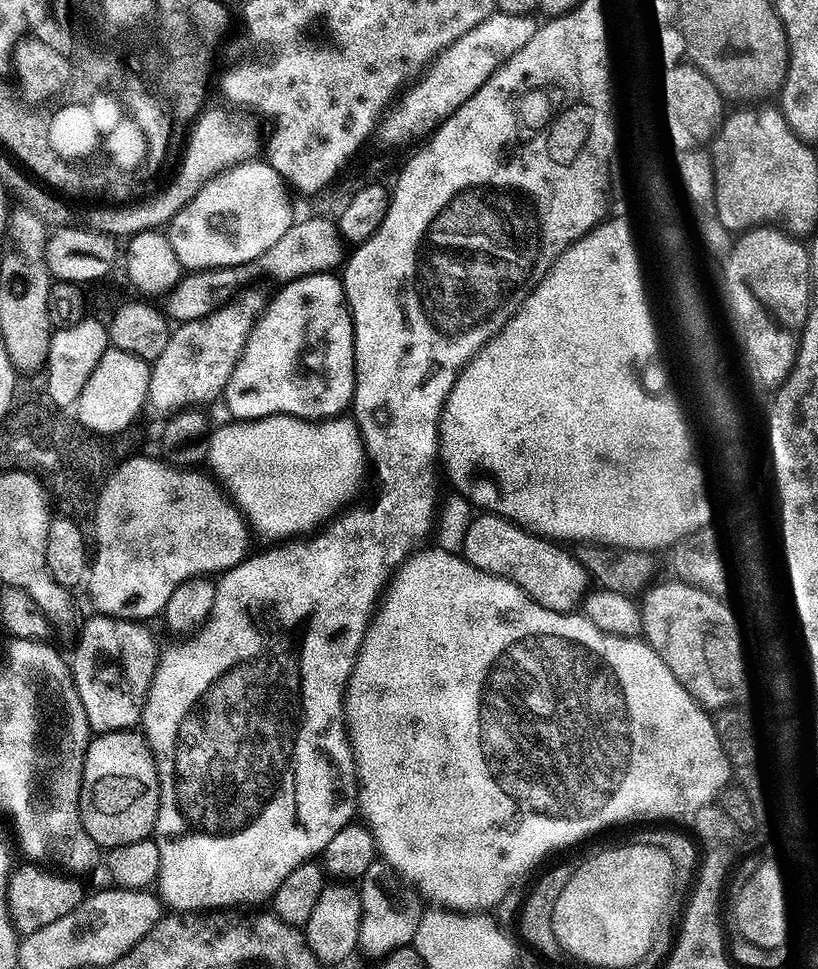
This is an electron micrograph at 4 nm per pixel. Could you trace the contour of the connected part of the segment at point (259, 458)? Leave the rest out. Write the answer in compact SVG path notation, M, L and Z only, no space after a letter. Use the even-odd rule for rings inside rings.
M278 415L232 424L217 432L215 429L209 435L206 464L209 464L211 475L232 497L233 504L244 513L249 525L269 536L269 541L283 542L303 537L323 525L353 499L351 496L360 484L360 456L362 460L362 441L356 431L355 419L311 422L299 420L297 416Z

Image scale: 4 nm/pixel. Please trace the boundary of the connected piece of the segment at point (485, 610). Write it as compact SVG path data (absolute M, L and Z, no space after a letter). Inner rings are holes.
M438 546L425 547L407 557L404 563L396 569L390 583L373 615L372 621L364 635L360 653L356 656L354 670L348 679L348 688L344 692L344 726L348 729L348 740L352 743L352 757L356 763L356 782L358 785L358 812L363 823L372 832L376 843L379 859L390 865L399 876L403 876L425 901L433 905L463 913L483 913L492 907L512 888L512 883L519 876L524 876L531 870L532 864L539 862L543 856L551 854L555 848L564 848L567 844L576 844L587 838L591 832L600 832L611 824L624 824L627 820L676 820L679 816L691 818L694 810L702 810L702 806L713 803L716 795L724 788L724 783L731 774L733 765L720 748L716 731L712 726L711 717L701 705L697 704L688 689L676 679L676 675L656 657L656 653L640 638L615 636L609 632L598 630L583 614L569 614L555 612L535 604L528 599L518 585L500 576L491 576L489 572L482 572L473 568L461 555L447 552ZM536 656L544 656L544 664L536 664Z

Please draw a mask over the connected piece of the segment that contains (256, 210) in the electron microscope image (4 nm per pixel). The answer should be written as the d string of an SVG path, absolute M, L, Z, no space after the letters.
M249 158L241 163L232 165L231 168L225 168L219 175L212 177L211 180L206 181L198 194L194 194L194 198L189 204L172 219L172 223L167 225L166 235L170 246L174 246L174 254L178 254L178 262L181 269L184 270L199 270L201 268L233 268L239 264L252 264L259 261L262 254L266 254L266 250L270 250L270 246L274 246L274 242L278 242L278 238L282 238L282 234L286 234L286 230L290 230L290 226L294 222L292 216L292 200L290 189L284 180L278 174L278 170L274 170L263 159Z

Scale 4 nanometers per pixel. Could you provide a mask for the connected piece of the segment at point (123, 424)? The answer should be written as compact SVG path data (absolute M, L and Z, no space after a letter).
M108 347L106 354L98 358L98 366L94 366L94 374L86 378L86 386L82 386L82 394L78 394L74 405L75 419L83 428L92 432L111 434L125 432L137 423L136 415L148 404L150 390L150 374L152 366L149 361L138 358L134 354L126 354L126 350Z

